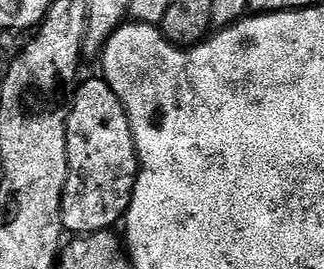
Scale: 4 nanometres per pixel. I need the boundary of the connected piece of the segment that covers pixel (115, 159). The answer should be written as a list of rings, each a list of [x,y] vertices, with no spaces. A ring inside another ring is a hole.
[[[97,79],[79,86],[72,99],[72,110],[68,116],[66,131],[66,151],[68,152],[68,178],[62,195],[62,223],[72,235],[102,233],[121,224],[128,211],[128,204],[136,186],[136,177],[140,174],[140,161],[136,157],[136,144],[126,115],[126,107],[114,95],[107,81]]]

